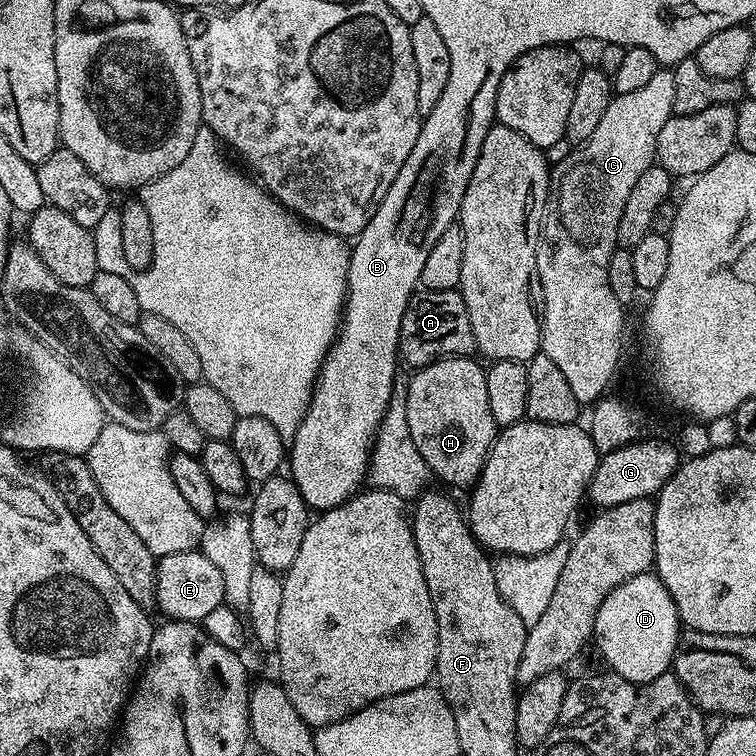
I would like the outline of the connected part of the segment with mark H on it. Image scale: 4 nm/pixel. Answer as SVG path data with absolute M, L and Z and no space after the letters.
M466 356L435 360L419 369L406 387L406 423L410 426L410 438L414 438L414 446L418 446L418 454L422 454L435 475L437 472L446 483L457 484L465 489L479 480L480 471L488 461L488 451L498 435L494 414L490 414L490 394L486 394L486 372L474 361Z

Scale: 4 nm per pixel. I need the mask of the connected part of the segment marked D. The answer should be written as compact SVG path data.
M651 571L638 574L619 584L602 602L596 615L594 644L600 647L604 660L615 675L626 678L635 684L649 684L654 678L665 675L672 667L672 658L676 655L676 646L682 635L682 621L676 612L674 598L666 590L660 577Z

